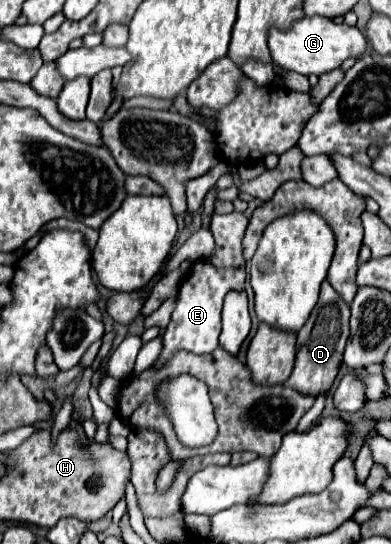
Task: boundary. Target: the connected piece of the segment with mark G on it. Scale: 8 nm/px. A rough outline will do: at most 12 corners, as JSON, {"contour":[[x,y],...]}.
{"contour":[[323,16],[271,28],[273,60],[305,76],[367,50],[357,26]]}

